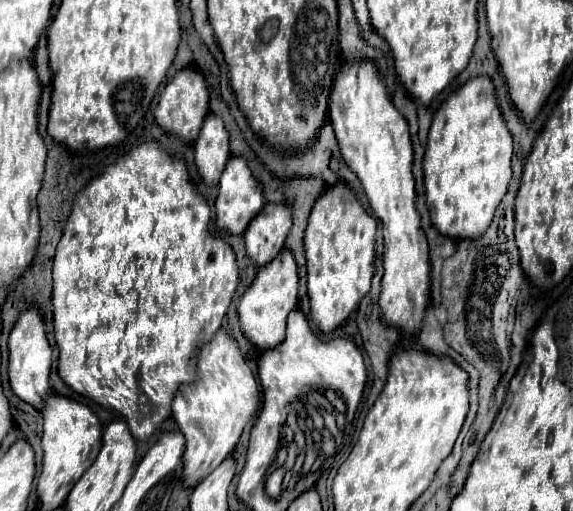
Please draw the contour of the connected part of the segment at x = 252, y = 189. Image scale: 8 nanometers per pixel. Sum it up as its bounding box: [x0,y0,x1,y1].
[214,157,264,235]

